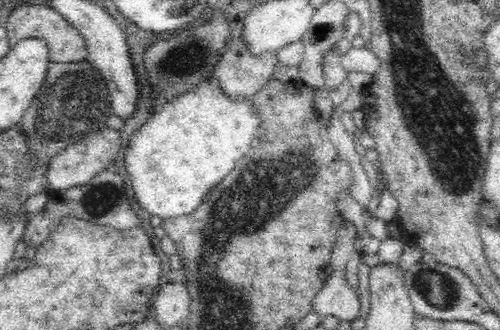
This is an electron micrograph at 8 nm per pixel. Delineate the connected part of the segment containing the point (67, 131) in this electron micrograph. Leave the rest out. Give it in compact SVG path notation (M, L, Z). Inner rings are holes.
M87 60L72 63L51 61L42 88L17 122L25 140L23 156L26 164L22 164L22 167L26 167L26 171L41 168L46 173L50 162L62 150L106 127L106 120L110 116L112 111L107 84ZM29 164L33 164L33 168L29 168Z

